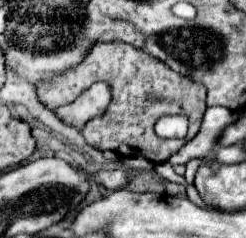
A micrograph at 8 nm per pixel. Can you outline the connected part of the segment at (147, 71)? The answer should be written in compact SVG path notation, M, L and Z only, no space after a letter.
M109 41L103 45L93 45L89 55L71 69L91 69L91 83L105 81L111 87L111 103L101 117L95 117L95 149L117 151L121 155L141 153L153 163L165 163L173 153L177 153L187 141L171 141L155 135L153 125L163 115L187 115L193 123L189 127L189 141L197 135L205 105L205 87L193 79L187 79L163 61L151 57L149 53L121 41Z

